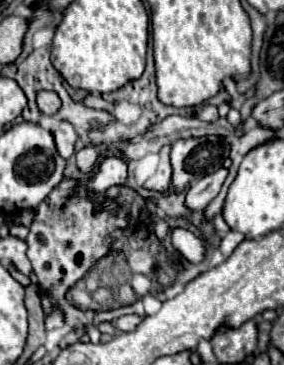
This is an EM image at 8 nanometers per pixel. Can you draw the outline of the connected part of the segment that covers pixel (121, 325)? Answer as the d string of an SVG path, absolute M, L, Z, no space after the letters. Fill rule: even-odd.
M133 314L133 316L121 316L121 318L113 320L113 326L115 326L115 330L119 330L119 332L131 332L139 322L141 322L141 318Z

